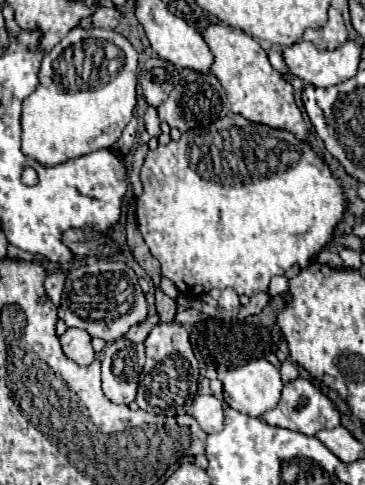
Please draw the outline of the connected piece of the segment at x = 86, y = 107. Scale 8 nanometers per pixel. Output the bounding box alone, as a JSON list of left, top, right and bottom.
[22,28,138,166]

